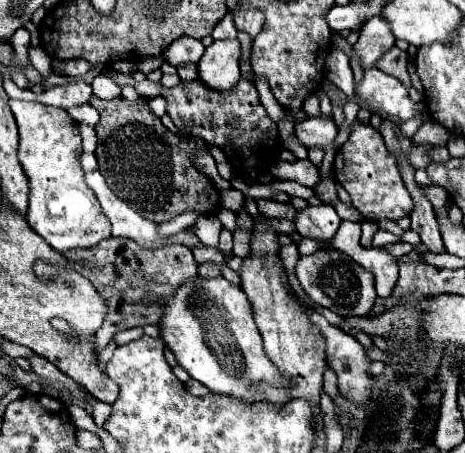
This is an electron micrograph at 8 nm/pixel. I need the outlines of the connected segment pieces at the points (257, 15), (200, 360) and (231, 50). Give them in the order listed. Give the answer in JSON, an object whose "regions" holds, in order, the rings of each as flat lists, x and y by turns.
{"regions":[[[240,9,234,15,234,25,238,31,248,33,252,39,262,31,264,25,264,15,258,9]],[[196,275,182,283,168,303,164,303,160,337,190,377,206,385,212,393,252,401,258,383,266,381,276,387,282,387,284,383,276,373,276,367,264,355,262,337,252,319,252,307,242,287,226,281,222,275,214,279]],[[214,41,206,47,202,59,198,61,198,81,212,91,230,91,240,81,238,69,240,43,234,41]]]}

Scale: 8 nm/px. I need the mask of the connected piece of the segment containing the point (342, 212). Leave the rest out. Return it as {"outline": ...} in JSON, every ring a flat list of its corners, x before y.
{"outline":[[338,201,338,203,334,205,334,209,336,209,336,213,338,213,342,219,352,219,352,221,360,221,360,219,362,219,362,215,360,215,354,207,346,207,342,201]]}

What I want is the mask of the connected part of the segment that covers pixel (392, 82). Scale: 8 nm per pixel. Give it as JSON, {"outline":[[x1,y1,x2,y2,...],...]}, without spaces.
{"outline":[[376,67,364,71,358,97,364,99,372,109,398,117,398,123,404,123,416,115,408,89,396,77,386,75]]}

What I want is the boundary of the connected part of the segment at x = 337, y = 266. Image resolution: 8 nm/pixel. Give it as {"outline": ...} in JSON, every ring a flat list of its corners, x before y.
{"outline":[[318,249,312,255,300,257,296,265,296,277,306,291,306,295,316,303,330,311,334,311,340,317,362,317,368,315,374,301,376,301,376,289,374,289,374,277,370,271,366,271,362,265,358,265,354,259,350,259,346,253,330,249]]}

